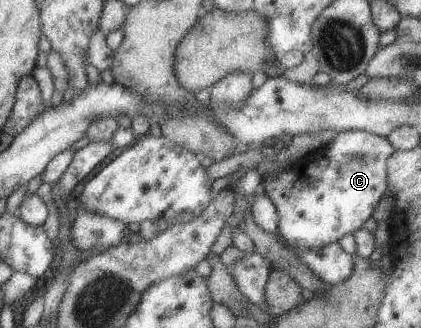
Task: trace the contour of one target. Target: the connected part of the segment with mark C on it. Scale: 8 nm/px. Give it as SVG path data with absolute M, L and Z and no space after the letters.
M344 130L336 133L333 139L330 139L322 149L314 151L314 153L308 153L304 155L302 159L291 162L286 170L280 171L280 175L276 178L269 178L266 180L262 179L262 187L264 187L264 193L269 198L269 201L274 205L276 209L276 214L278 217L277 222L277 236L283 240L283 244L287 244L289 247L294 247L298 249L298 252L304 251L316 251L332 241L338 241L346 233L353 233L354 230L361 227L362 223L366 221L374 211L376 205L380 201L380 197L385 195L384 192L386 189L386 159L394 153L392 145L386 139L386 136L379 136L370 132L365 132L362 130Z

